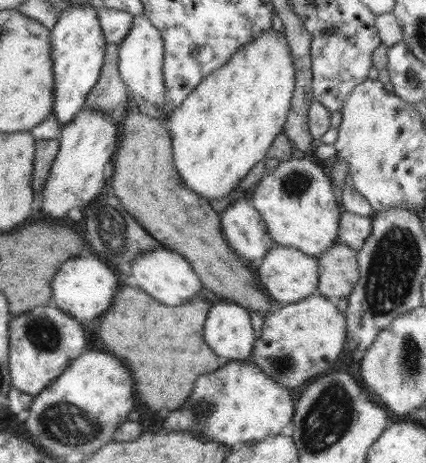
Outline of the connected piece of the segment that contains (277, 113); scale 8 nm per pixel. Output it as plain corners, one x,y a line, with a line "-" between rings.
270,28
261,32
252,42
241,46
230,58
226,64
223,64
220,68
217,68
214,72
211,72
208,76
202,79
202,82
189,92
189,95
182,101
182,104
172,111
172,114
168,116
166,127
171,136
172,151
173,151
173,163
176,170
183,180
186,189
206,198
208,202
222,202
226,200
228,194
238,187
240,181
251,171
251,168
260,163
267,157
268,149
272,146
273,140
284,132
283,126
287,121
287,114
291,105
291,98
293,90
295,89
295,70
291,52
289,51
288,41
285,34
276,33
274,29

